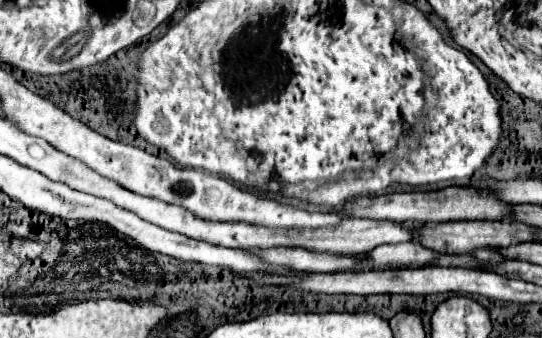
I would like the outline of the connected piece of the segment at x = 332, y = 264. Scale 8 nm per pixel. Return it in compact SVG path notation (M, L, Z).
M269 248L269 250L251 250L251 252L265 258L267 262L283 264L303 272L337 272L337 270L357 268L357 260L351 256L319 254L319 252L301 250L301 248Z

